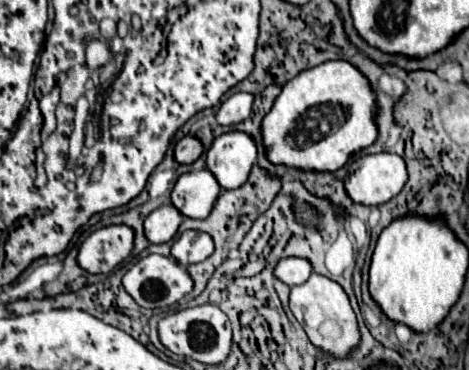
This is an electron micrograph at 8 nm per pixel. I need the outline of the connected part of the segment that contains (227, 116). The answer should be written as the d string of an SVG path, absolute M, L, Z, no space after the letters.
M246 91L234 93L234 95L230 95L230 97L222 103L220 111L216 113L216 121L218 121L220 125L240 123L240 121L244 121L244 119L250 115L252 105L254 105L254 95L250 95L250 93L246 93Z

